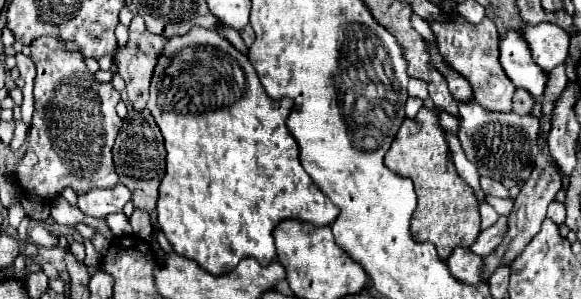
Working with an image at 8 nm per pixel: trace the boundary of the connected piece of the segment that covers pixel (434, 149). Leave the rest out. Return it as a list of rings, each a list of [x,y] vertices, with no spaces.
[[[421,108],[415,118],[405,118],[391,150],[385,154],[385,166],[399,176],[407,176],[415,184],[419,198],[417,212],[411,224],[411,234],[417,242],[433,242],[439,258],[447,260],[455,246],[471,246],[479,236],[479,202],[471,186],[457,174],[449,160],[449,144],[445,130],[439,124],[437,110]]]

